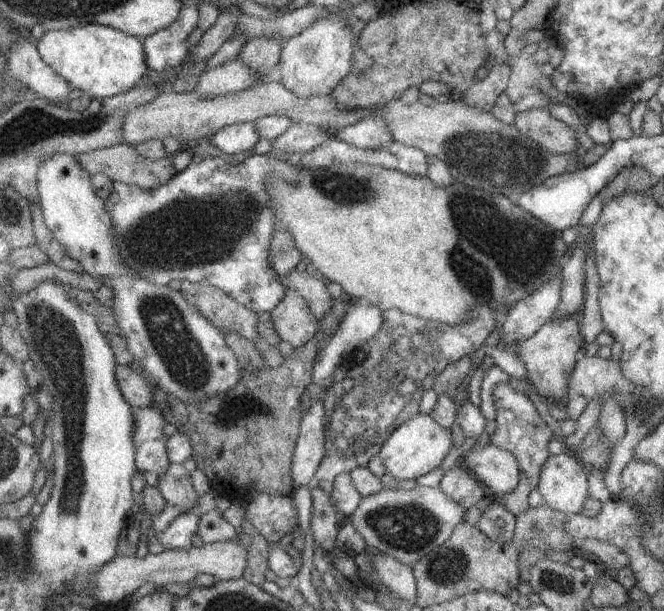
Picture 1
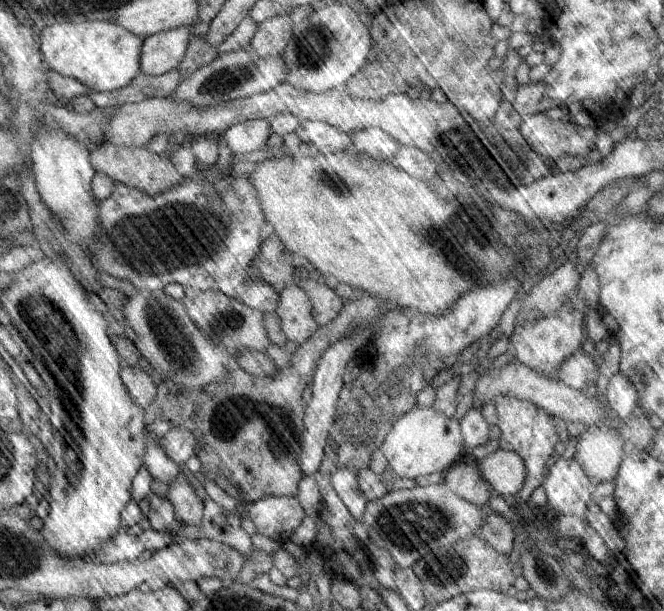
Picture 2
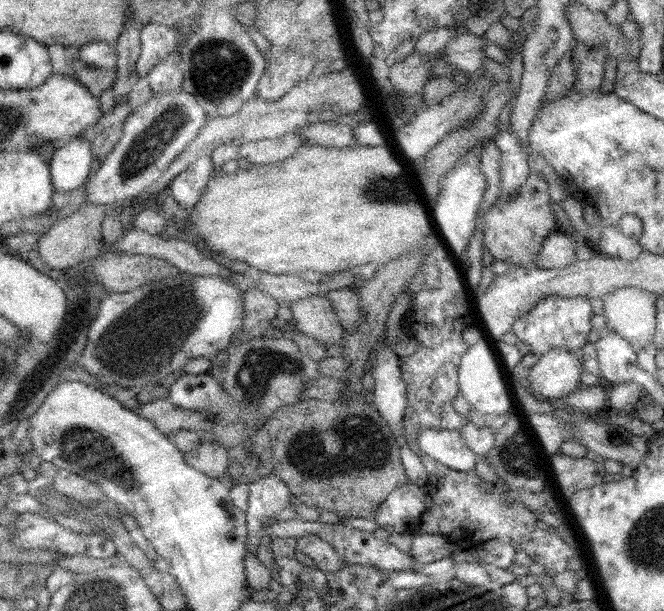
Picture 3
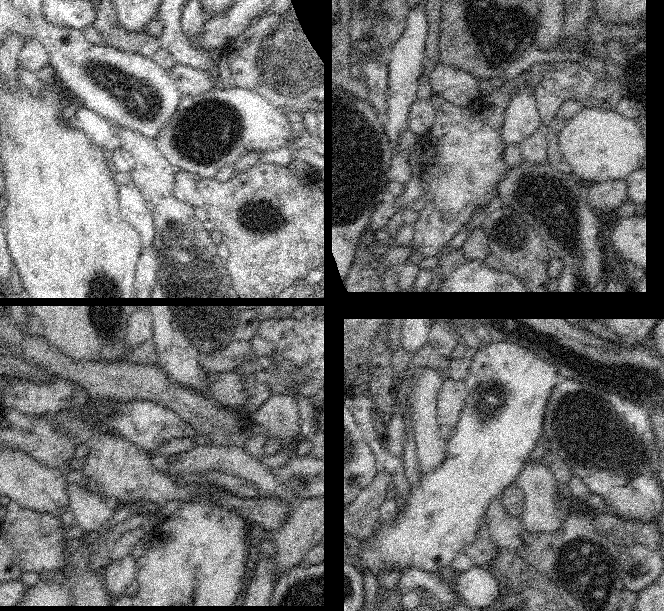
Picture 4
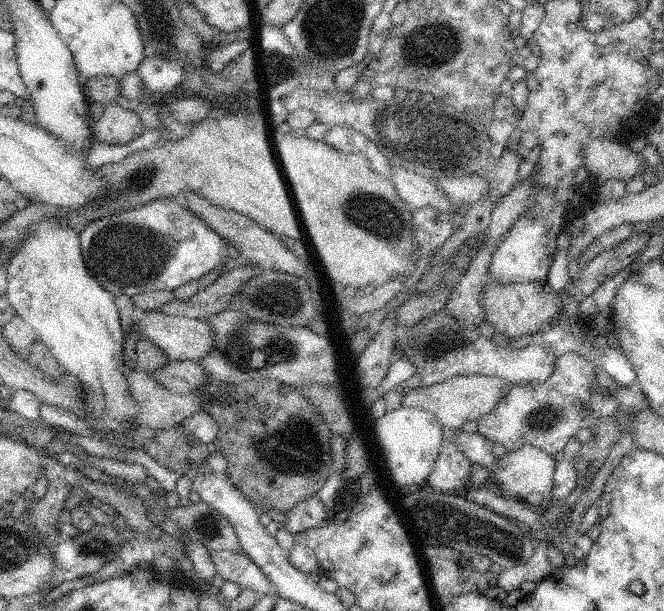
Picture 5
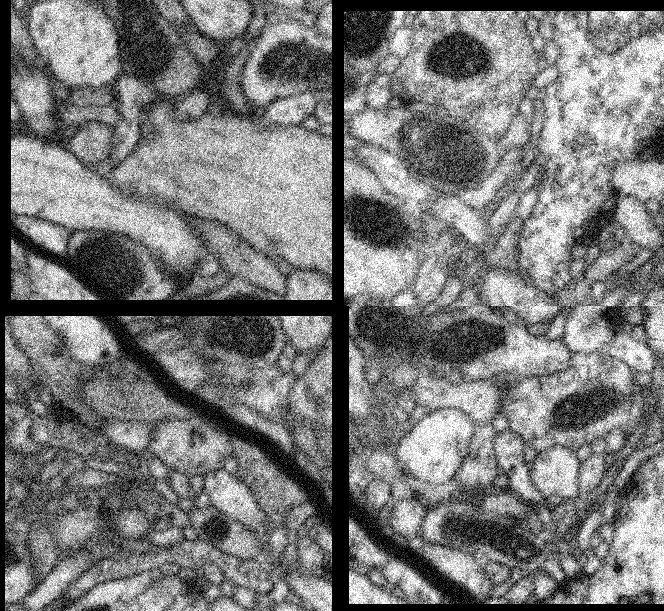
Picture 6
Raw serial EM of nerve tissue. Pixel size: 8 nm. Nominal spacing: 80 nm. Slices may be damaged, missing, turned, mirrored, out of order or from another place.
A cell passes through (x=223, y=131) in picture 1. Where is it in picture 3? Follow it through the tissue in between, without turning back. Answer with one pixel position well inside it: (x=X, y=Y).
(x=187, y=188)

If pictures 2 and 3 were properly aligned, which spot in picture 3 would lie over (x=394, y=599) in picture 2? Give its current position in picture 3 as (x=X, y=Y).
(x=544, y=527)

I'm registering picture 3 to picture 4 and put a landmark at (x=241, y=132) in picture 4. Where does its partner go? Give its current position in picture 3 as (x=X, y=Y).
(x=229, y=24)

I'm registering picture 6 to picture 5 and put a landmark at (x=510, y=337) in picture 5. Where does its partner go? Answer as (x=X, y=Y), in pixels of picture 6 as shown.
(x=536, y=332)

